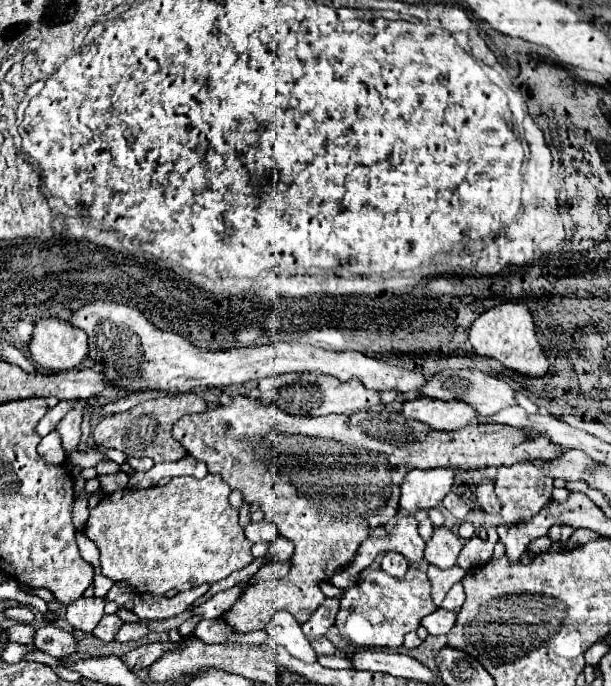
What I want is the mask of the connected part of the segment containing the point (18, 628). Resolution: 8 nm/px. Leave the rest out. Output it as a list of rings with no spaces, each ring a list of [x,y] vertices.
[[[16,623],[8,627],[8,639],[18,641],[20,645],[34,645],[34,627],[26,623]]]

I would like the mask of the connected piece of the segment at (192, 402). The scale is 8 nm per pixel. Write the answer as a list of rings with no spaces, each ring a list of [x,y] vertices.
[[[184,393],[184,395],[176,395],[176,397],[168,395],[168,397],[144,401],[136,407],[128,409],[126,413],[116,413],[116,415],[104,417],[94,427],[92,439],[96,445],[108,447],[108,449],[118,449],[118,451],[126,453],[128,457],[150,457],[150,459],[154,459],[154,463],[178,461],[188,453],[184,451],[184,447],[180,443],[176,443],[176,439],[172,439],[170,429],[180,417],[184,417],[188,413],[200,413],[200,411],[206,411],[206,401],[194,393]]]

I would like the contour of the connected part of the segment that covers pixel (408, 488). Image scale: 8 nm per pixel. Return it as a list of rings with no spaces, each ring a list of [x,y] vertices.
[[[412,469],[402,481],[400,507],[408,513],[432,509],[442,503],[454,485],[456,473],[452,469]]]

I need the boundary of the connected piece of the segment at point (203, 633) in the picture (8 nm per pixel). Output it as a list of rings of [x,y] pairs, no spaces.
[[[202,619],[194,635],[204,643],[250,643],[250,645],[264,643],[262,631],[236,633],[230,629],[228,623],[224,623],[224,619]]]

